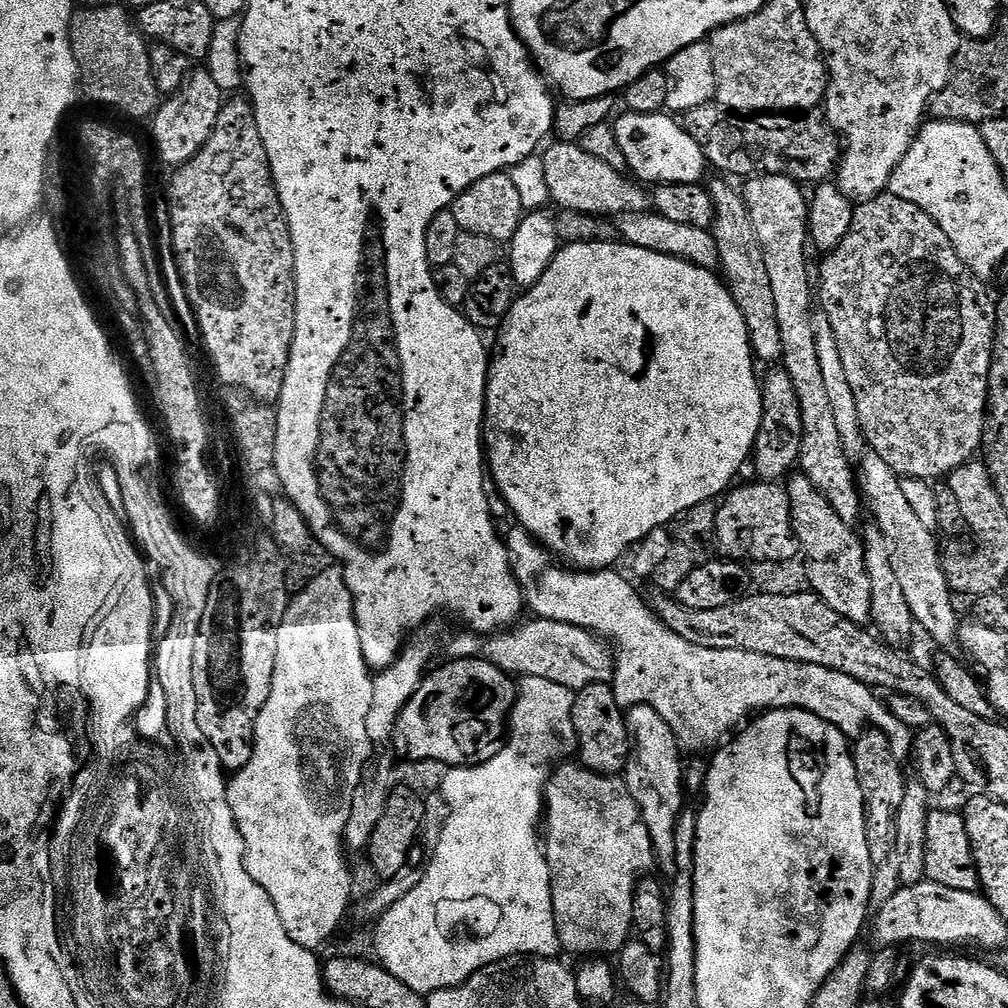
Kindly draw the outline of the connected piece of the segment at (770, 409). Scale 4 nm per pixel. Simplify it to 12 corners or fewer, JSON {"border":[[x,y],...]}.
{"border":[[783,367],[762,380],[750,464],[780,482],[800,458],[802,414]]}

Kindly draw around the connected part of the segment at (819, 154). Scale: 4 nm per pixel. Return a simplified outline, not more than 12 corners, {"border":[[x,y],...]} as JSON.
{"border":[[820,110],[683,113],[728,178],[825,183],[842,141]]}

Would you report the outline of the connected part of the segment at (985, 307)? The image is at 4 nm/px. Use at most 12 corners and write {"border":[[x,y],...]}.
{"border":[[857,203],[823,257],[864,439],[936,482],[980,451],[989,285],[934,218]]}

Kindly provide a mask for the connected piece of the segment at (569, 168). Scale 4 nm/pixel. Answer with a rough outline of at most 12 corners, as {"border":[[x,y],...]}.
{"border":[[579,143],[543,149],[548,199],[605,218],[649,211],[635,179]]}

